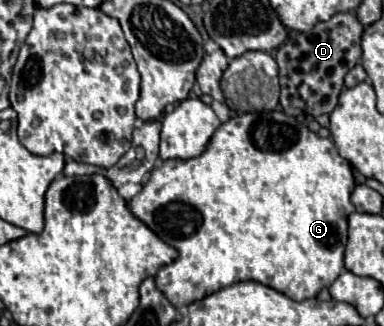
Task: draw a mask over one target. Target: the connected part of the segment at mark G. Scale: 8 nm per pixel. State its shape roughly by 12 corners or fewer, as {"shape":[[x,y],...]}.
{"shape":[[284,111],[154,167],[130,211],[190,305],[344,271],[356,181]]}

